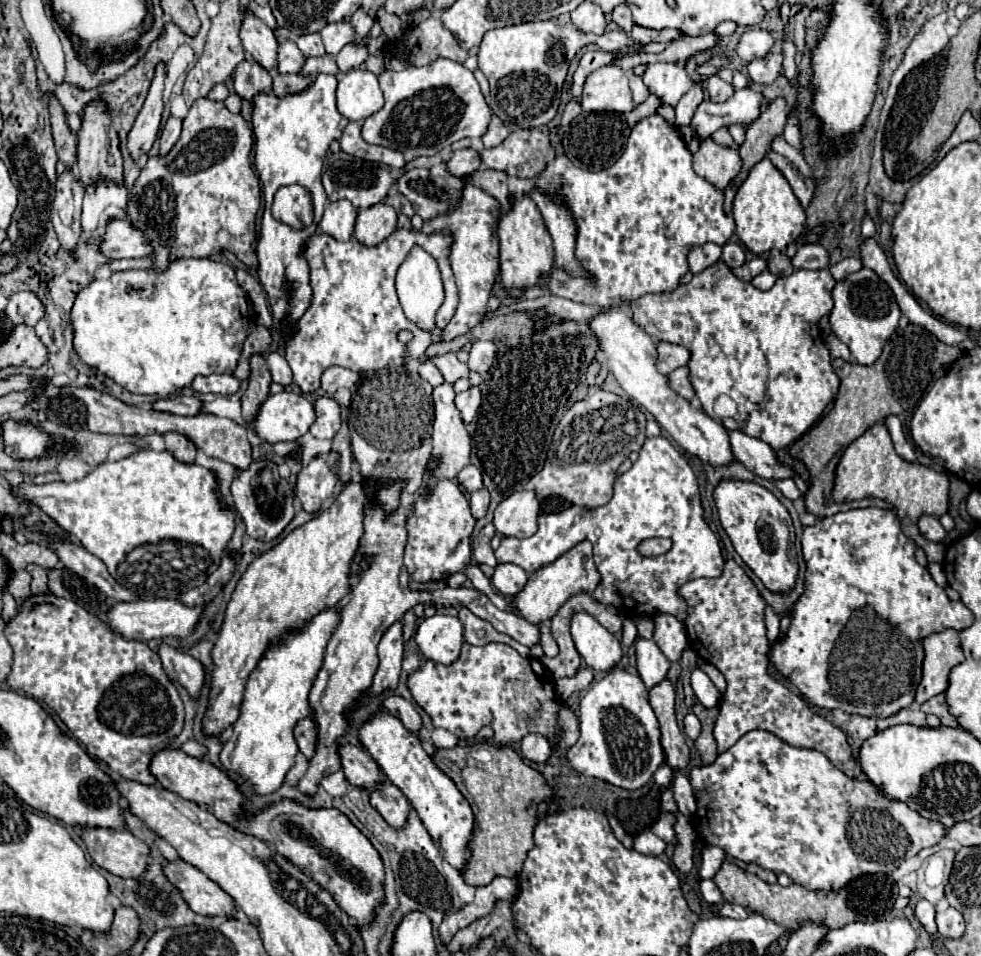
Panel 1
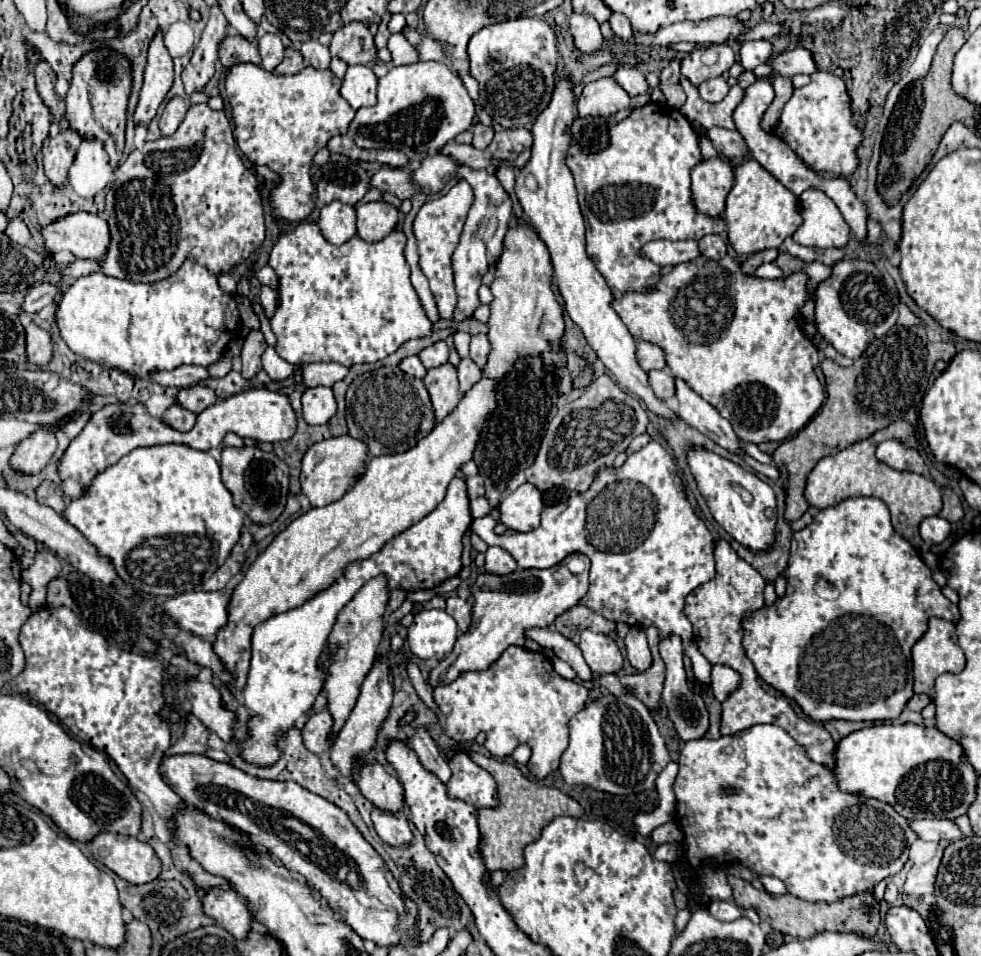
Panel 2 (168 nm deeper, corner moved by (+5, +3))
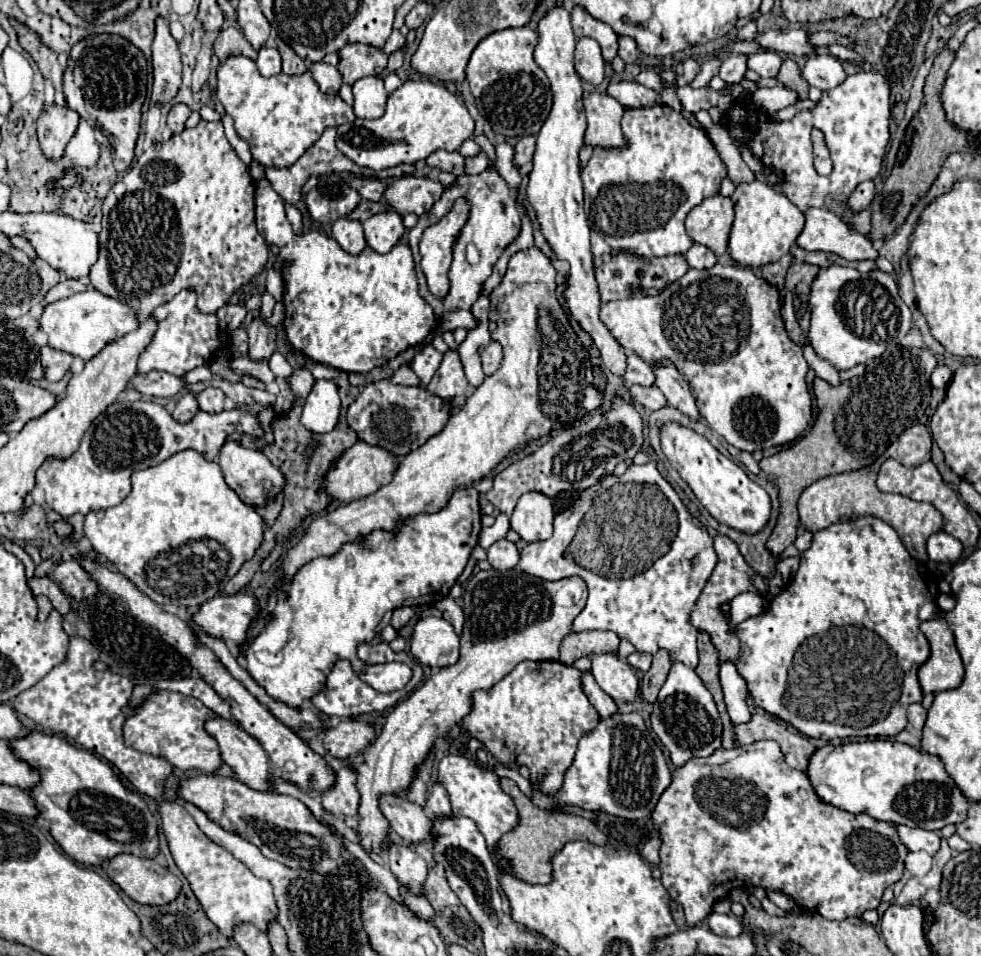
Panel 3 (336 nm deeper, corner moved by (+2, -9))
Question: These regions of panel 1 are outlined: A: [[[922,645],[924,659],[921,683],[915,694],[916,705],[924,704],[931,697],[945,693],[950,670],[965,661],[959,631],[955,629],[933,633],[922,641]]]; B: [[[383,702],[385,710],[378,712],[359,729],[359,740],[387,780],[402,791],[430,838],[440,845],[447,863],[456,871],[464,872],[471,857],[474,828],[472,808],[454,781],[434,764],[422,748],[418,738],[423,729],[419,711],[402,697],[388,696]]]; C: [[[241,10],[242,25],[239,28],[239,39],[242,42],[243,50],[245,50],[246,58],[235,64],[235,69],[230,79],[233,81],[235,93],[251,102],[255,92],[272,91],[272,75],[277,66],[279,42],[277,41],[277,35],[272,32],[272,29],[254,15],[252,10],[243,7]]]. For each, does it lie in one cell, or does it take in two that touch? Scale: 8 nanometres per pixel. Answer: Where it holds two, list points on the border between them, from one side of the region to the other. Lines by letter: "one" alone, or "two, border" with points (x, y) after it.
A: one
B: two, border (385, 710), (390, 712), (417, 736)
C: two, border (246, 57), (248, 56), (257, 61), (272, 72)

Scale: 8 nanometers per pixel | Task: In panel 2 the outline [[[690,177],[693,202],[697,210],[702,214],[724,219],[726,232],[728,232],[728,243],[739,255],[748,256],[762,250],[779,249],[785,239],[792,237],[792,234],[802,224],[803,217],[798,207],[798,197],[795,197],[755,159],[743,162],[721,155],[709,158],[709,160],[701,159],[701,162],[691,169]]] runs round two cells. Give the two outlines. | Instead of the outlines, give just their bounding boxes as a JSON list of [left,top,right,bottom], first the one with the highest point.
[[690,155,734,218],[723,159,802,256]]

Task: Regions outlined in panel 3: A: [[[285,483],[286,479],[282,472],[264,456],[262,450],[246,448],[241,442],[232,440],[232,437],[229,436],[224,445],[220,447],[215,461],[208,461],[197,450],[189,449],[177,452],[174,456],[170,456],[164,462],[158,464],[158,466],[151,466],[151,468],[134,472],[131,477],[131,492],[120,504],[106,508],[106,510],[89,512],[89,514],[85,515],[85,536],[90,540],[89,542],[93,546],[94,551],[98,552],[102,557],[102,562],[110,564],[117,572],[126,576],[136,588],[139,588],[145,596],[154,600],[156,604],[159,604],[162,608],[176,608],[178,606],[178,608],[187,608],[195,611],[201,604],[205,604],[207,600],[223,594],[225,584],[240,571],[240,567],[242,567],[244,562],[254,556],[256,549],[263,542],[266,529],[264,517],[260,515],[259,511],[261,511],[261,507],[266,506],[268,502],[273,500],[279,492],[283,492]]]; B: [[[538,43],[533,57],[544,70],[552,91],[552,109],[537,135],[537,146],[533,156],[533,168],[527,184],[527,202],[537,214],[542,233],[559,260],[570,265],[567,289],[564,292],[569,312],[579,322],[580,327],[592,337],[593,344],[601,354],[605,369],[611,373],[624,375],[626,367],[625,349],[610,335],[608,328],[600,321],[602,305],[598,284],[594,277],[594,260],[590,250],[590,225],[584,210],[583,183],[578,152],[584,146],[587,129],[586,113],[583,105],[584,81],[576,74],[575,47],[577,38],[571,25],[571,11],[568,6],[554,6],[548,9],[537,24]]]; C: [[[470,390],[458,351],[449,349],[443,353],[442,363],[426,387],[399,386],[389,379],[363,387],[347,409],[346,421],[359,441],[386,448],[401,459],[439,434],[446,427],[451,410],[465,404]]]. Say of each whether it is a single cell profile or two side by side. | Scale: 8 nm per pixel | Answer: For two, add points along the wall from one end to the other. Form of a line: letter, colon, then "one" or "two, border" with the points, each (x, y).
A: two, border (216, 460), (225, 481), (239, 497), (245, 503), (260, 507)
B: one
C: two, border (424, 387), (433, 394), (446, 399), (453, 408)

